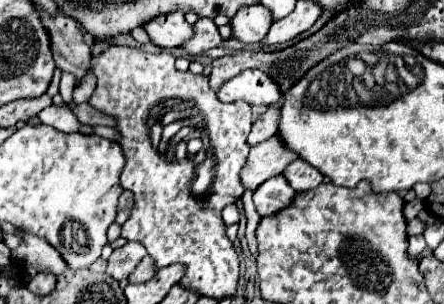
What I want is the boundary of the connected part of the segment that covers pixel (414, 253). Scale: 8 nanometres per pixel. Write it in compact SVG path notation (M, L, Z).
M415 235L415 237L409 237L409 255L411 257L419 257L423 251L425 251L427 243L423 239L423 235Z

